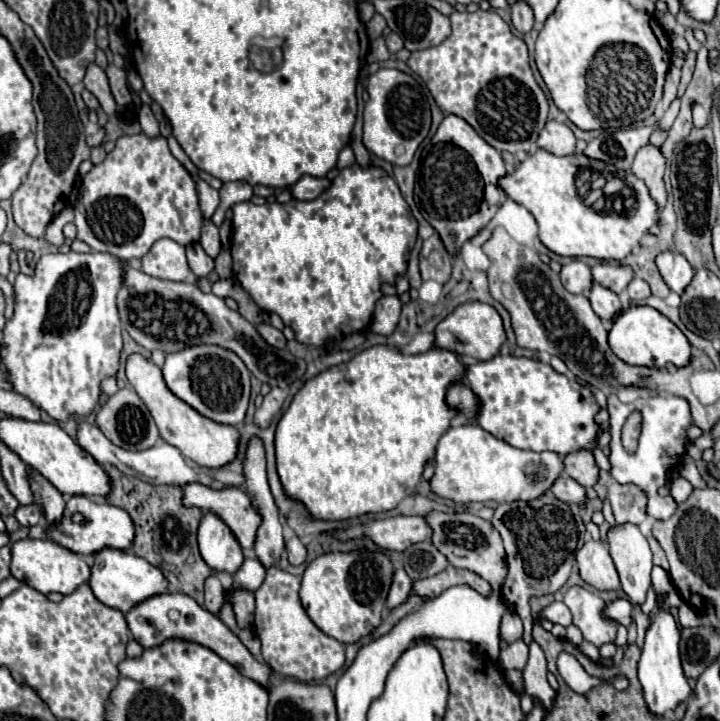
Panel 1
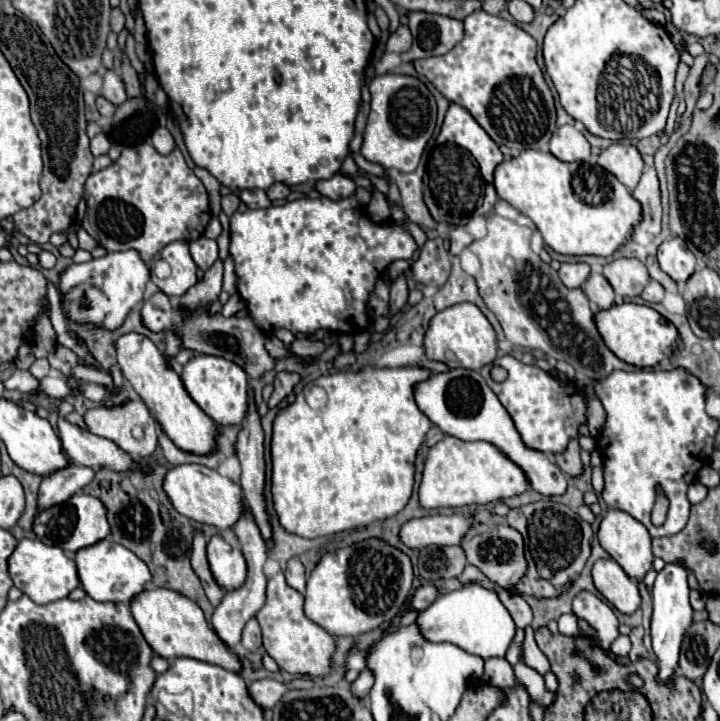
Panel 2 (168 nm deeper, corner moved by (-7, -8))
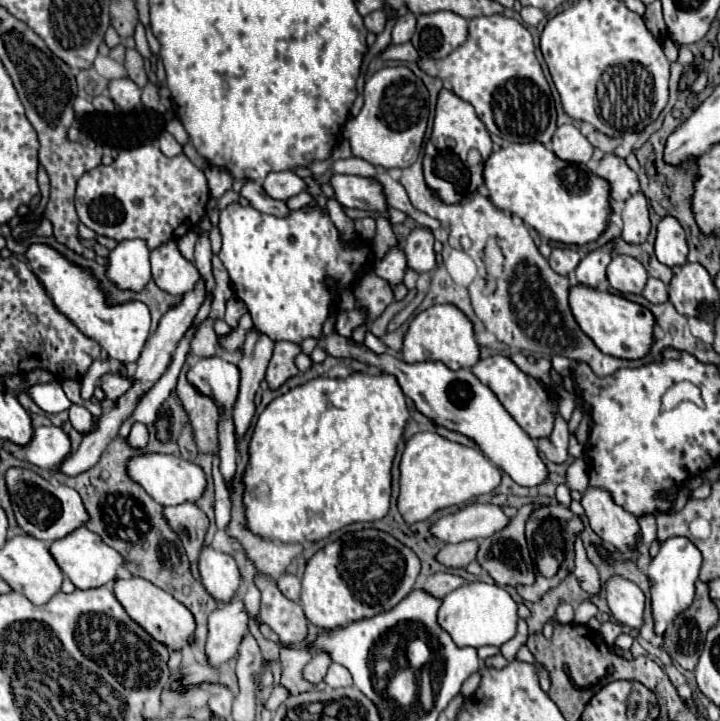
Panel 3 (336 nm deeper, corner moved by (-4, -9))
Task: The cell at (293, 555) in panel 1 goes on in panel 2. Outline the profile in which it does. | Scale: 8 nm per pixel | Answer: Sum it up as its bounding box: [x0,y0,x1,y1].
[285,558,305,592]

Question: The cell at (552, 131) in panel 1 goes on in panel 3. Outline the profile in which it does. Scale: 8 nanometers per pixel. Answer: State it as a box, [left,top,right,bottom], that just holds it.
[552,125,592,163]

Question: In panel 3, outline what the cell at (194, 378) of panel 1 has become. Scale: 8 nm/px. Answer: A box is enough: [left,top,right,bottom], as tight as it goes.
[186,355,240,411]

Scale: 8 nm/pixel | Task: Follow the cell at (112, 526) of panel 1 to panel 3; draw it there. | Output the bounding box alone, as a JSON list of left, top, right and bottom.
[6,467,90,543]

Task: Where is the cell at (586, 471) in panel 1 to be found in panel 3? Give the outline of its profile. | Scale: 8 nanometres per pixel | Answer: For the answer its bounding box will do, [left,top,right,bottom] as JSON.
[536,415,570,463]

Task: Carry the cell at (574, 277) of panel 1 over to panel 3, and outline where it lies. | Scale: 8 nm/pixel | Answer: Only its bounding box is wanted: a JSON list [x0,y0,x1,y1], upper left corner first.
[548,249,582,277]

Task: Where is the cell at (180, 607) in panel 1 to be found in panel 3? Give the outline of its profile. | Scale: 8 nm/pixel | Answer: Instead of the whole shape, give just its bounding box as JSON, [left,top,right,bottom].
[114,577,196,651]

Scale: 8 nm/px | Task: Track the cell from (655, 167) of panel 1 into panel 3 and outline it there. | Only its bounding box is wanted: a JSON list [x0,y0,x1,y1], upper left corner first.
[622,191,650,243]

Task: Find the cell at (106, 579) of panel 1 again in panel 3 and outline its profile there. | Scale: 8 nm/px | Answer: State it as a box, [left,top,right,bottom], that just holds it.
[50,527,126,591]

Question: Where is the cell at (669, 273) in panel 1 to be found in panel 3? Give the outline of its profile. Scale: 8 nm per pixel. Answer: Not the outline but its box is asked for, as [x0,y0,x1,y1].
[656,217,688,267]

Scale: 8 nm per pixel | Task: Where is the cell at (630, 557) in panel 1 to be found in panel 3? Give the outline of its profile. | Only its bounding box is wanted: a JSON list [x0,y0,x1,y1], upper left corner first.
[582,487,640,553]

